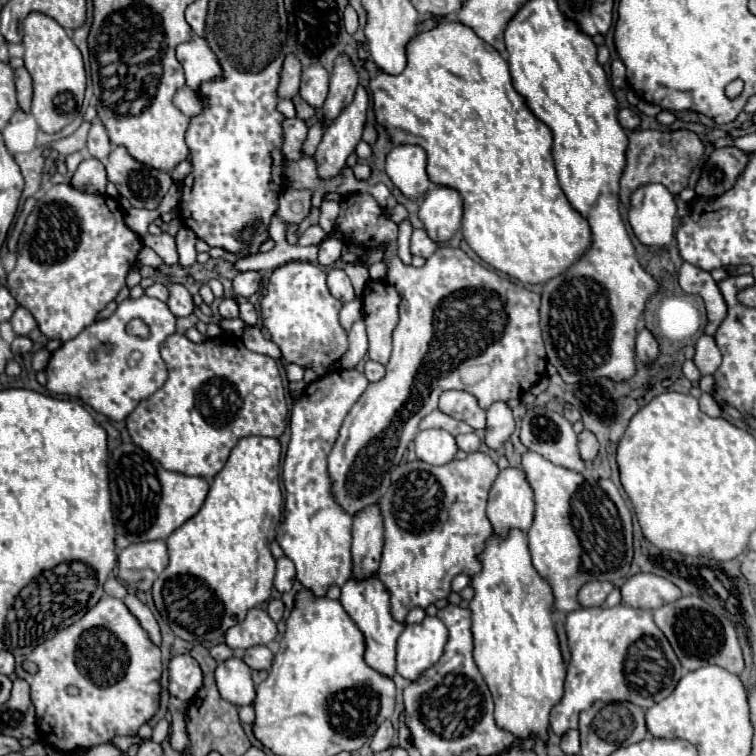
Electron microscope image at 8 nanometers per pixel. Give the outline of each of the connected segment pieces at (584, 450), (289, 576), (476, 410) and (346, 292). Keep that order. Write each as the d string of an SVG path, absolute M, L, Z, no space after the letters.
M583 429L579 433L579 451L581 451L581 457L585 461L593 461L595 455L597 455L597 451L599 451L597 437L591 431L587 431L587 429Z
M279 557L277 559L277 573L275 573L275 587L277 591L285 593L285 591L291 591L295 583L295 565L289 557Z
M445 391L439 399L439 409L469 423L477 431L485 429L485 409L481 409L477 399L467 391Z
M331 267L327 271L327 287L331 291L331 295L339 301L353 301L355 299L355 293L353 293L353 287L351 287L351 281L347 277L347 273L343 269L337 269L337 267Z

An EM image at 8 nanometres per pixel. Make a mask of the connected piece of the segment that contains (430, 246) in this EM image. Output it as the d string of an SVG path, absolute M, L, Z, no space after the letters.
M415 229L413 237L411 237L411 253L413 255L421 255L421 257L429 257L439 245L427 235L425 229Z

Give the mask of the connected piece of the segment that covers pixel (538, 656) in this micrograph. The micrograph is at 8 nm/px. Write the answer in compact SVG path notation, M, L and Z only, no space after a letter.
M509 529L507 537L491 535L485 541L485 549L477 555L481 561L481 571L471 577L471 587L475 591L473 601L469 603L473 617L473 637L475 637L475 663L493 695L495 701L495 721L501 729L511 731L517 739L523 739L531 733L545 737L549 729L549 711L553 703L563 695L565 681L565 663L559 651L557 633L553 627L553 591L545 577L537 573L531 563L527 535L519 529Z

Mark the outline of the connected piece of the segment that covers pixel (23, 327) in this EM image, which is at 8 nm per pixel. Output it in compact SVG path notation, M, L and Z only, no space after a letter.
M17 307L17 311L15 311L13 317L9 319L9 323L11 323L15 335L29 335L29 333L37 327L33 315L31 315L25 307Z

